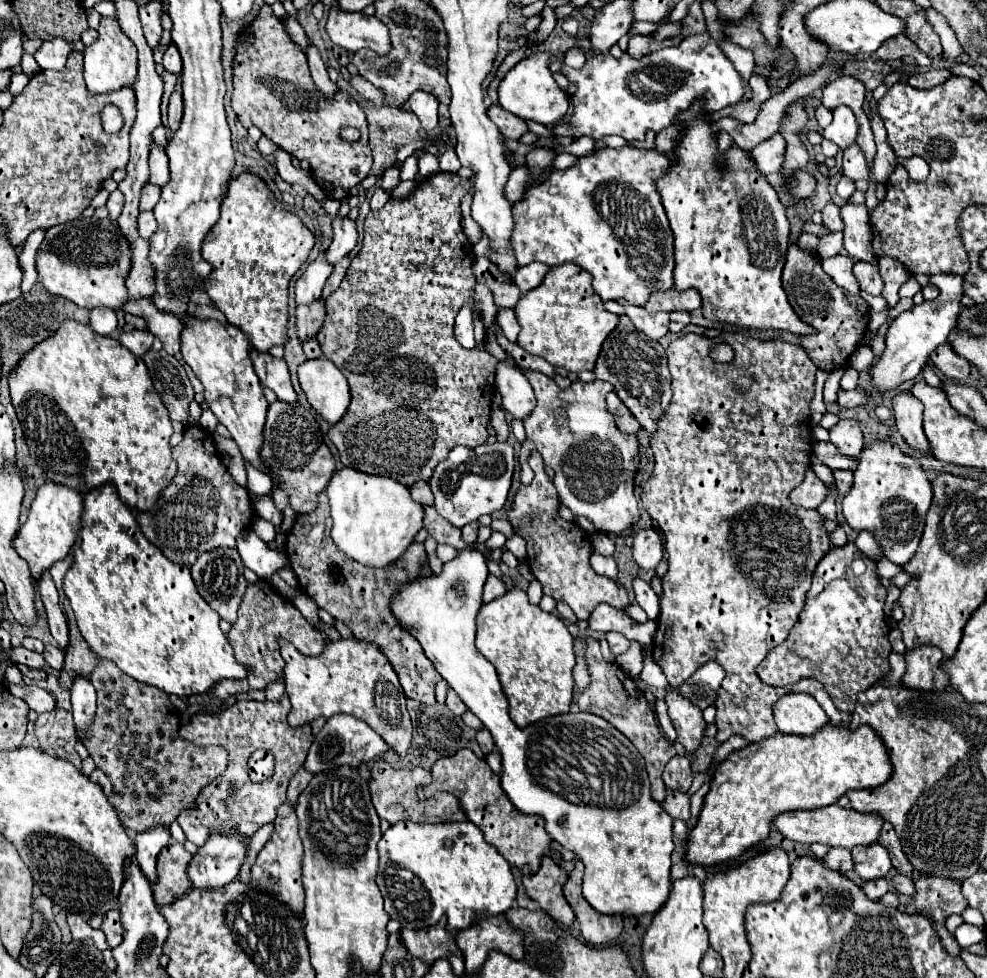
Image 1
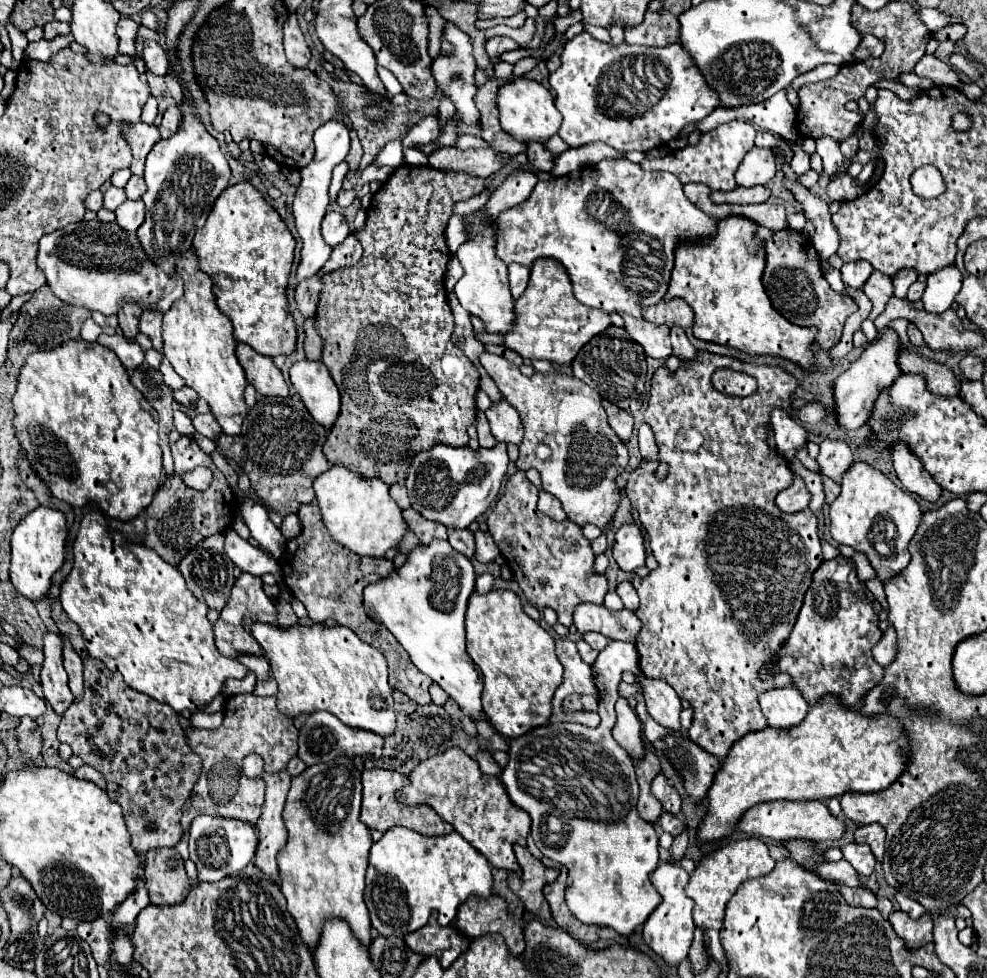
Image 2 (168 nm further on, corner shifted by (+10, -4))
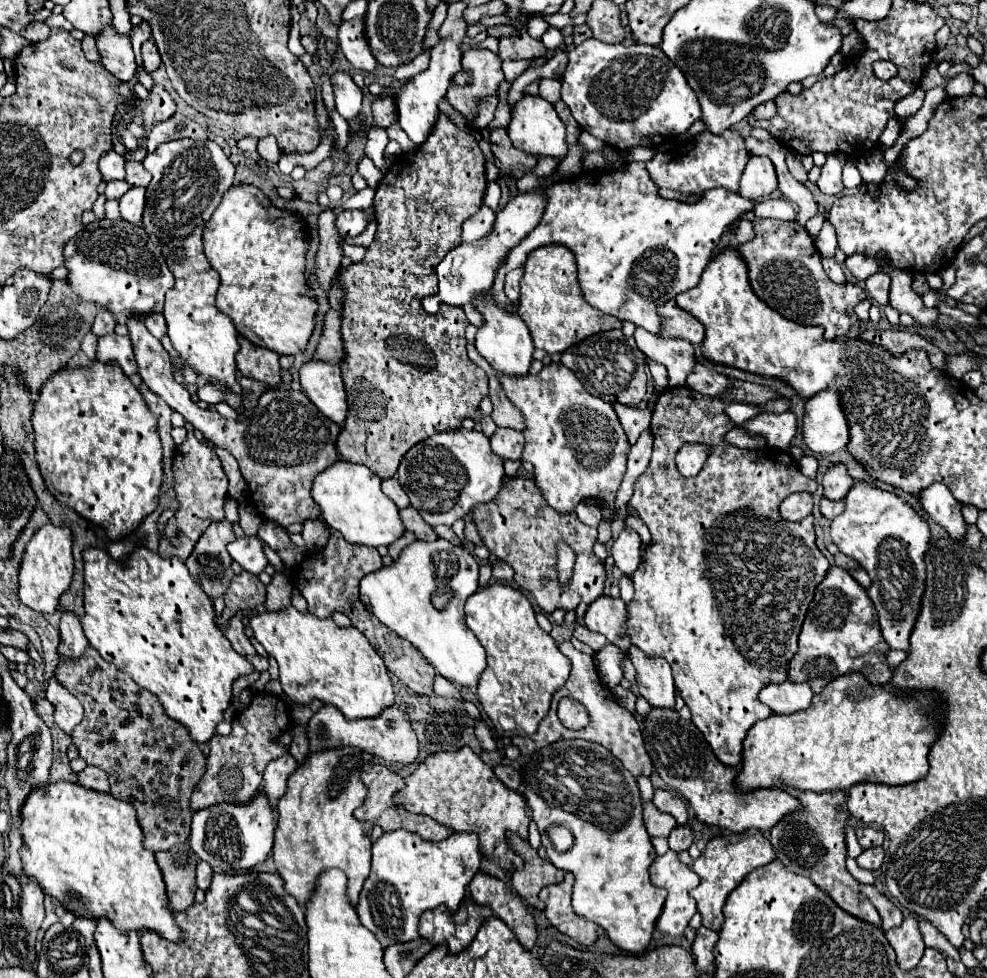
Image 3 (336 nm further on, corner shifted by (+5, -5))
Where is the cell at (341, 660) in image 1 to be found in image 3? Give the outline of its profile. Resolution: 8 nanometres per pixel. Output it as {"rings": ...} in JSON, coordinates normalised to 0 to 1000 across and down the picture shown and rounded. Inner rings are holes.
{"rings":[[[299,621],[281,625],[281,627],[260,627],[254,629],[252,641],[256,643],[258,653],[271,664],[275,672],[283,678],[283,696],[287,709],[301,721],[313,721],[317,715],[323,715],[329,721],[341,723],[350,735],[376,735],[386,731],[390,725],[398,723],[398,700],[394,686],[386,670],[376,662],[372,651],[360,641],[341,641],[337,633],[321,633],[315,627],[303,627]]]}

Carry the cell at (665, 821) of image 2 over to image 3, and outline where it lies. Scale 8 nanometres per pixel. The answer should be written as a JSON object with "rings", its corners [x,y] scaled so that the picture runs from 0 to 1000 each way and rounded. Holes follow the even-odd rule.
{"rings":[[[686,844],[678,854],[678,866],[686,872],[698,868],[700,862],[702,862],[702,850],[698,844]]]}

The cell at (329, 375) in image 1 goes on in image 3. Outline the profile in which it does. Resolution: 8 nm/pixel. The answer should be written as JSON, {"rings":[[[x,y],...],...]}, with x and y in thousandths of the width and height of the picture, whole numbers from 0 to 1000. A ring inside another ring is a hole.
{"rings":[[[313,369],[303,377],[305,400],[313,410],[337,433],[348,435],[352,424],[352,410],[343,373]]]}

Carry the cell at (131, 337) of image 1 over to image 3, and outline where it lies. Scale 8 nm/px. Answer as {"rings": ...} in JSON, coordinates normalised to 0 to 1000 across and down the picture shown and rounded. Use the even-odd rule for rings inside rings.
{"rings":[[[117,340],[100,345],[98,367],[121,371],[127,383],[137,383],[139,381],[139,371],[137,371],[137,363],[133,359],[131,345],[121,345]]]}

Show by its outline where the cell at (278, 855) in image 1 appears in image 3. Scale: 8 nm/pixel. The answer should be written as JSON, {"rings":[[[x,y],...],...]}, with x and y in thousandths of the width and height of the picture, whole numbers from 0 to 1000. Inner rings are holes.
{"rings":[[[287,772],[271,782],[271,788],[266,794],[266,811],[271,813],[277,829],[283,817],[287,815],[287,811],[291,809],[291,797],[299,786],[301,786],[301,780],[295,772]]]}

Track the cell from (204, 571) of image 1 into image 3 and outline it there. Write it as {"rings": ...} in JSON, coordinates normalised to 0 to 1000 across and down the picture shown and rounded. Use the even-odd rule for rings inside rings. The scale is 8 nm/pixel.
{"rings":[[[230,531],[222,535],[214,535],[212,541],[200,553],[196,565],[187,574],[198,596],[214,610],[226,610],[238,590],[234,578],[236,572],[230,565],[230,555],[238,551],[236,539]]]}

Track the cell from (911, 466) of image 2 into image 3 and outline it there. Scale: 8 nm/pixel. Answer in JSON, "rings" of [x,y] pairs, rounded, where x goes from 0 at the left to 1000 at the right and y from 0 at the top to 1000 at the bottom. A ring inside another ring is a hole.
{"rings":[[[941,496],[939,500],[935,500],[931,504],[933,516],[935,520],[943,527],[943,531],[947,535],[951,535],[953,539],[957,539],[957,543],[968,549],[968,551],[976,551],[978,549],[978,533],[974,527],[974,514],[964,506],[964,502],[953,496]]]}

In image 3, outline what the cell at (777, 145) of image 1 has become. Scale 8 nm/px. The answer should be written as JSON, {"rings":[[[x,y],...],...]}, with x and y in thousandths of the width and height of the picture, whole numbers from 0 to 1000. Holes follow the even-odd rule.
{"rings":[[[761,161],[749,187],[749,199],[757,203],[777,201],[787,193],[785,171],[779,161]]]}

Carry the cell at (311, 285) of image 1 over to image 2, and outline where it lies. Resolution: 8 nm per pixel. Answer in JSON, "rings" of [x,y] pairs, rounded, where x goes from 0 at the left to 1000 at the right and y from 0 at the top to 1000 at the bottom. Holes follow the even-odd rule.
{"rings":[[[334,123],[318,135],[318,147],[320,147],[320,160],[310,172],[304,174],[306,186],[304,186],[300,200],[298,200],[298,207],[296,207],[296,219],[300,223],[300,235],[302,235],[302,239],[308,247],[306,249],[306,268],[302,272],[302,288],[320,280],[328,272],[328,268],[334,264],[334,258],[336,258],[336,254],[330,252],[330,247],[324,239],[324,227],[326,227],[330,213],[334,209],[332,190],[334,190],[336,174],[338,174],[340,168],[344,168],[351,162],[353,151],[355,151],[353,131],[344,123]]]}

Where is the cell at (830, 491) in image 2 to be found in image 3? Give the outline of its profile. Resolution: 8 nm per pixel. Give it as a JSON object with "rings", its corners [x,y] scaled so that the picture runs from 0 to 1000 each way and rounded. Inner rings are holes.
{"rings":[[[834,508],[834,510],[832,510],[832,514],[830,514],[830,520],[832,520],[834,529],[844,531],[846,527],[850,527],[850,525],[854,522],[854,512],[844,512],[844,510]]]}

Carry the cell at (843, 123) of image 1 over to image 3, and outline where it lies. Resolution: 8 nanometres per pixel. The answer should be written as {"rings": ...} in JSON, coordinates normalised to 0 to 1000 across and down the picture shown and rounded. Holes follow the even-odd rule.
{"rings":[[[840,156],[836,169],[832,171],[832,181],[828,185],[828,191],[834,197],[846,199],[854,195],[854,185],[852,185],[852,175],[854,175],[856,161],[850,161],[848,156]]]}

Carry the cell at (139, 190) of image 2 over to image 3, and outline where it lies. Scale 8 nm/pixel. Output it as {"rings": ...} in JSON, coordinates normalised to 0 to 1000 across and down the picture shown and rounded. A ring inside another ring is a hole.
{"rings":[[[129,165],[129,167],[127,167],[127,175],[129,175],[127,185],[129,185],[133,191],[149,191],[151,185],[153,185],[153,179],[147,175],[147,171],[145,171],[143,167],[133,167],[133,165]]]}

